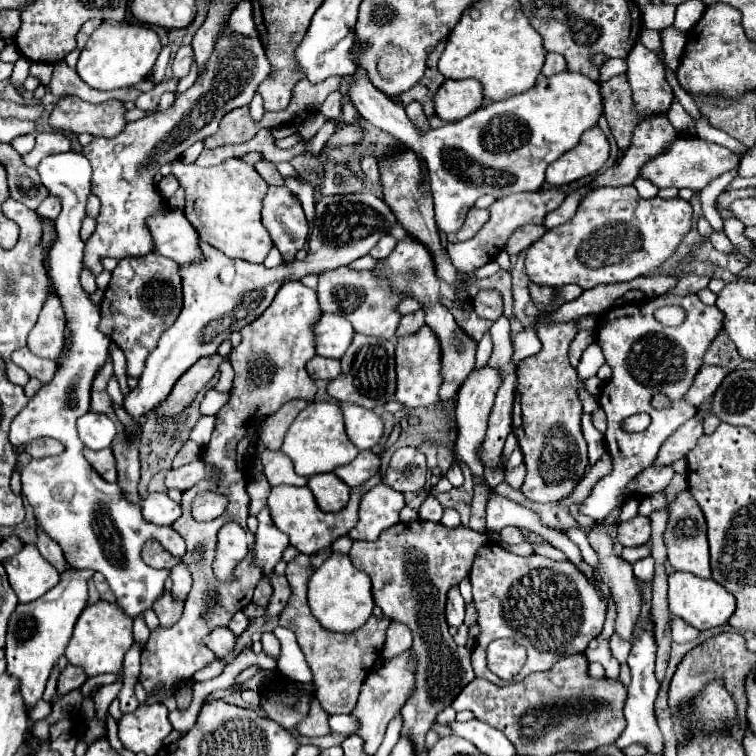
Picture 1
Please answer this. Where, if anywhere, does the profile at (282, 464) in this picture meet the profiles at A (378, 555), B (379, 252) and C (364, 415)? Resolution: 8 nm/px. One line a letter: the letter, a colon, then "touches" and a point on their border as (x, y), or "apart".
A: apart
B: apart
C: apart

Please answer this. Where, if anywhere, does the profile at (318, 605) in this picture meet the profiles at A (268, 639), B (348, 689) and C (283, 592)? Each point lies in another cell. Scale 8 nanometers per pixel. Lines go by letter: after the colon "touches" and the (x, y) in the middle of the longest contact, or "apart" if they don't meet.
A: apart
B: touches (318, 620)
C: apart

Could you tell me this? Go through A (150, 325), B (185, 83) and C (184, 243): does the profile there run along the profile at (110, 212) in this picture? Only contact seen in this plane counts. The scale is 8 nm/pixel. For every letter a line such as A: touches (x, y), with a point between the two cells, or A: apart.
A: touches (137, 256)
B: touches (188, 88)
C: touches (150, 230)

